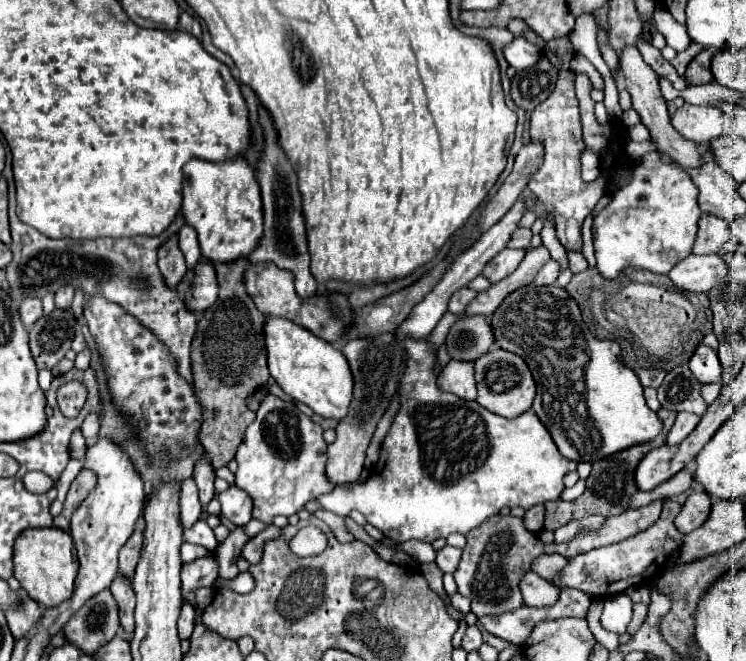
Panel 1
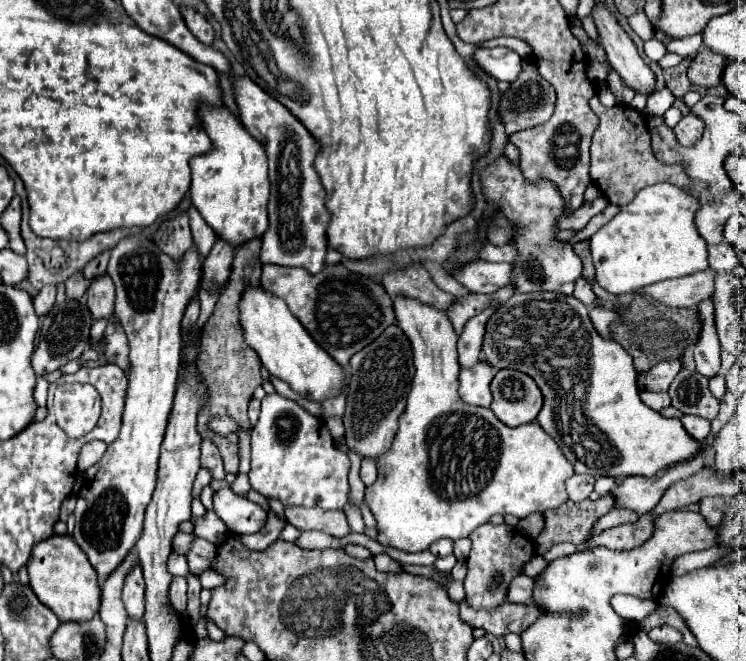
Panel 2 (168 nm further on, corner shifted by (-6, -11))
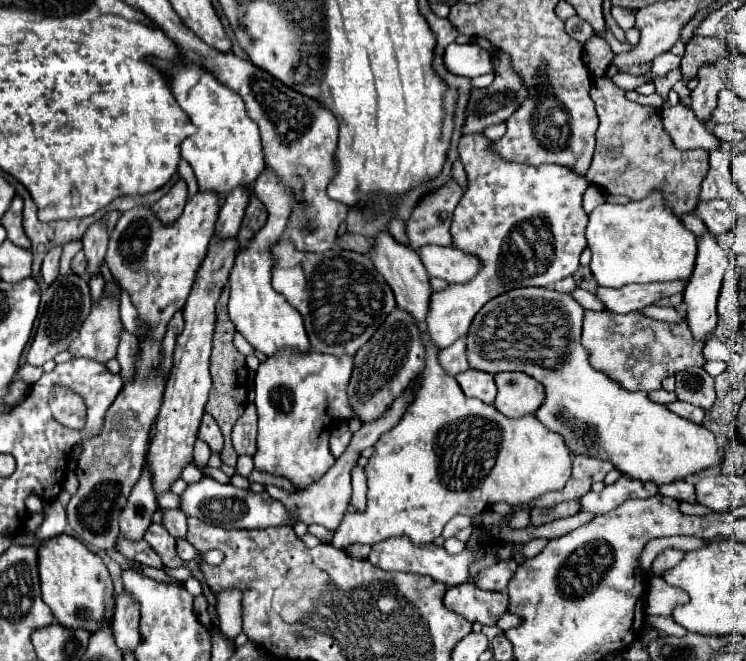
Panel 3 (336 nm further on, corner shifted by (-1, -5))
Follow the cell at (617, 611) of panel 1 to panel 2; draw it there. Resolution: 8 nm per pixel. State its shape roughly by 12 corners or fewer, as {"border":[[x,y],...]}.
{"border":[[620,594],[612,598],[616,614],[642,622],[656,608],[654,600]]}

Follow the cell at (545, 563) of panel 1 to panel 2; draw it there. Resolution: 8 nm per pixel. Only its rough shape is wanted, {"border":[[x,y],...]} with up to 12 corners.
{"border":[[542,556],[524,566],[524,574],[536,578],[544,572],[548,562]]}

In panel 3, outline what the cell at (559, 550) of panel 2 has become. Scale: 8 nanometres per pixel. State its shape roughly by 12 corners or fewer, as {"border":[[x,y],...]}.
{"border":[[543,538],[527,542],[521,548],[523,558],[539,554],[547,540]]}

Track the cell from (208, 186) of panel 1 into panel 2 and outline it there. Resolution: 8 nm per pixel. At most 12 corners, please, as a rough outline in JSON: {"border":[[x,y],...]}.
{"border":[[202,108],[210,154],[192,204],[236,250],[268,230],[268,162],[228,108]]}

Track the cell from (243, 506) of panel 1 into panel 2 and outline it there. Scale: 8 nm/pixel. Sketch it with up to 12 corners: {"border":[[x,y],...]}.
{"border":[[230,488],[214,512],[234,534],[258,532],[266,512]]}

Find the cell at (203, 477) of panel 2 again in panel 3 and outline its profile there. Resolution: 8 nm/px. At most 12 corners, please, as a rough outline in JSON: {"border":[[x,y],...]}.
{"border":[[195,440],[195,464],[209,462],[209,446],[203,440]]}

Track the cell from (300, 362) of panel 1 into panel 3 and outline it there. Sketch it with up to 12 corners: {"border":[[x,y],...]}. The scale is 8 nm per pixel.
{"border":[[269,166],[253,192],[269,212],[237,252],[229,318],[255,350],[307,352],[301,314],[271,286],[293,208]]}

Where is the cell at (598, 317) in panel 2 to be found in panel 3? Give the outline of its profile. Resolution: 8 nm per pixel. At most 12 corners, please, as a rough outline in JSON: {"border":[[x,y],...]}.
{"border":[[585,312],[591,364],[625,390],[703,366],[687,320]]}

